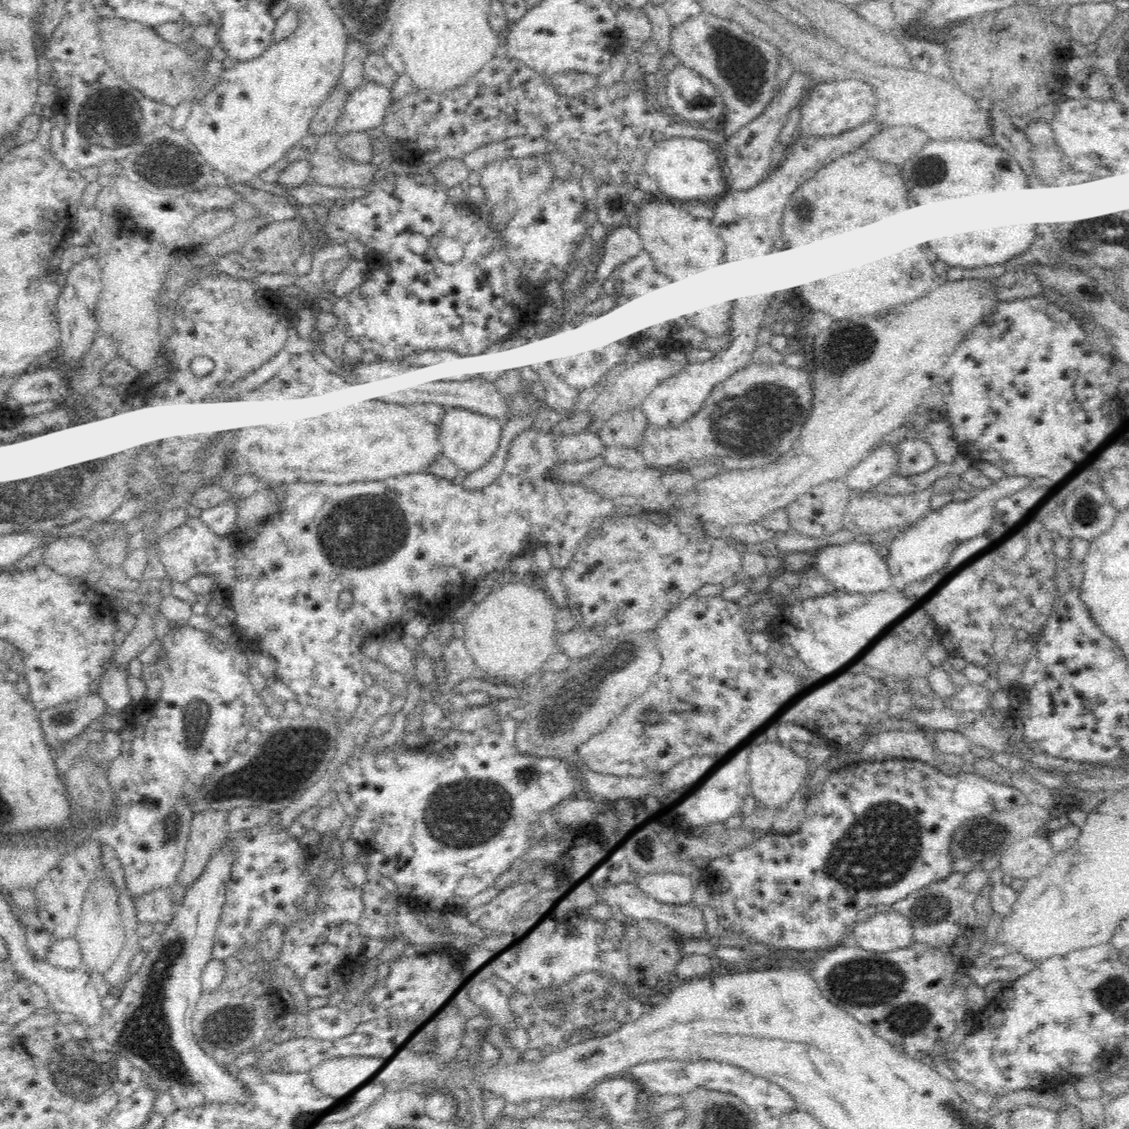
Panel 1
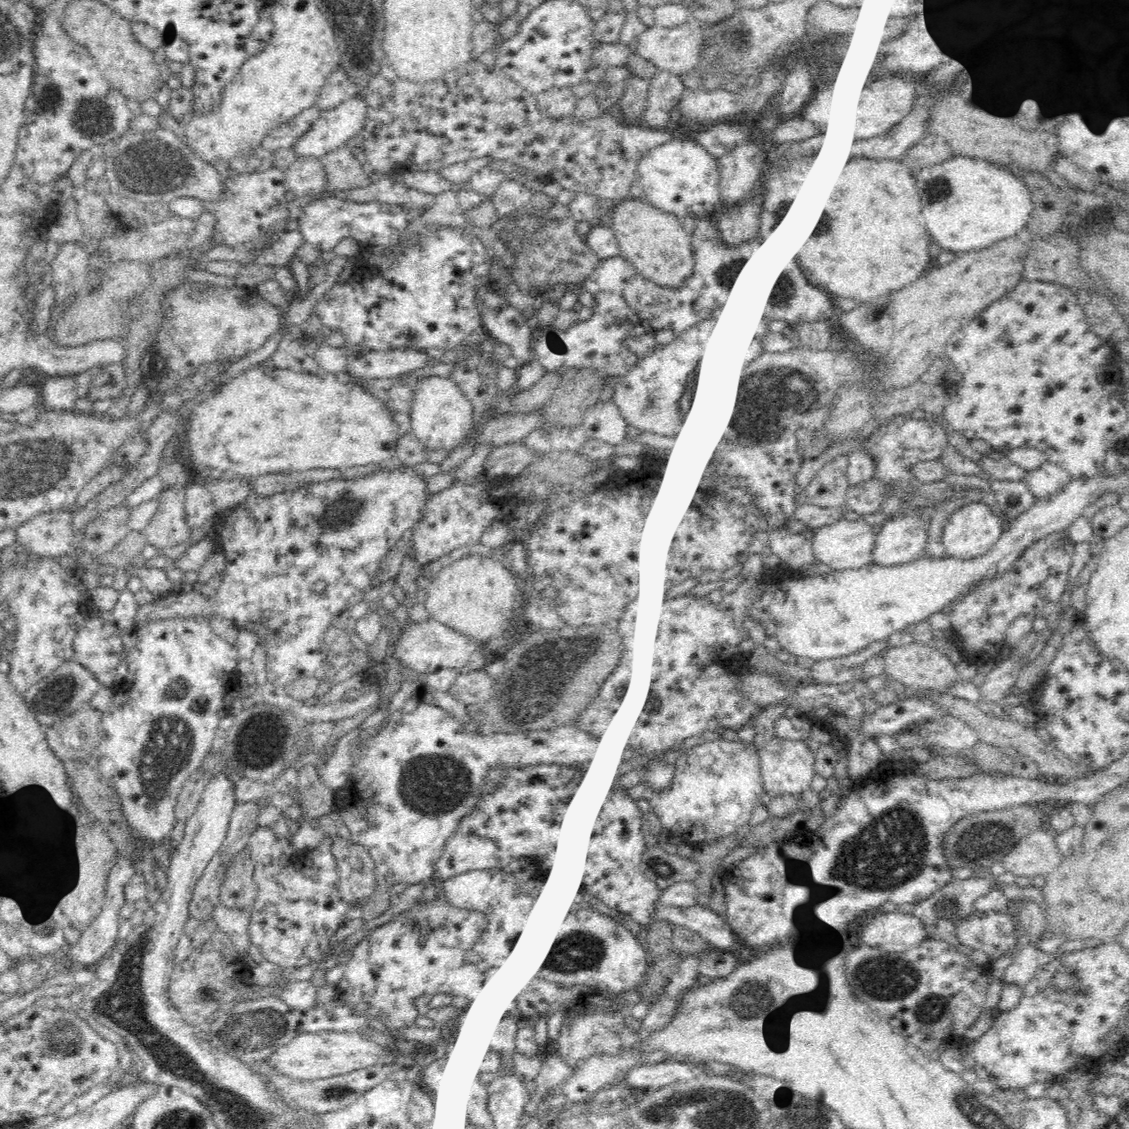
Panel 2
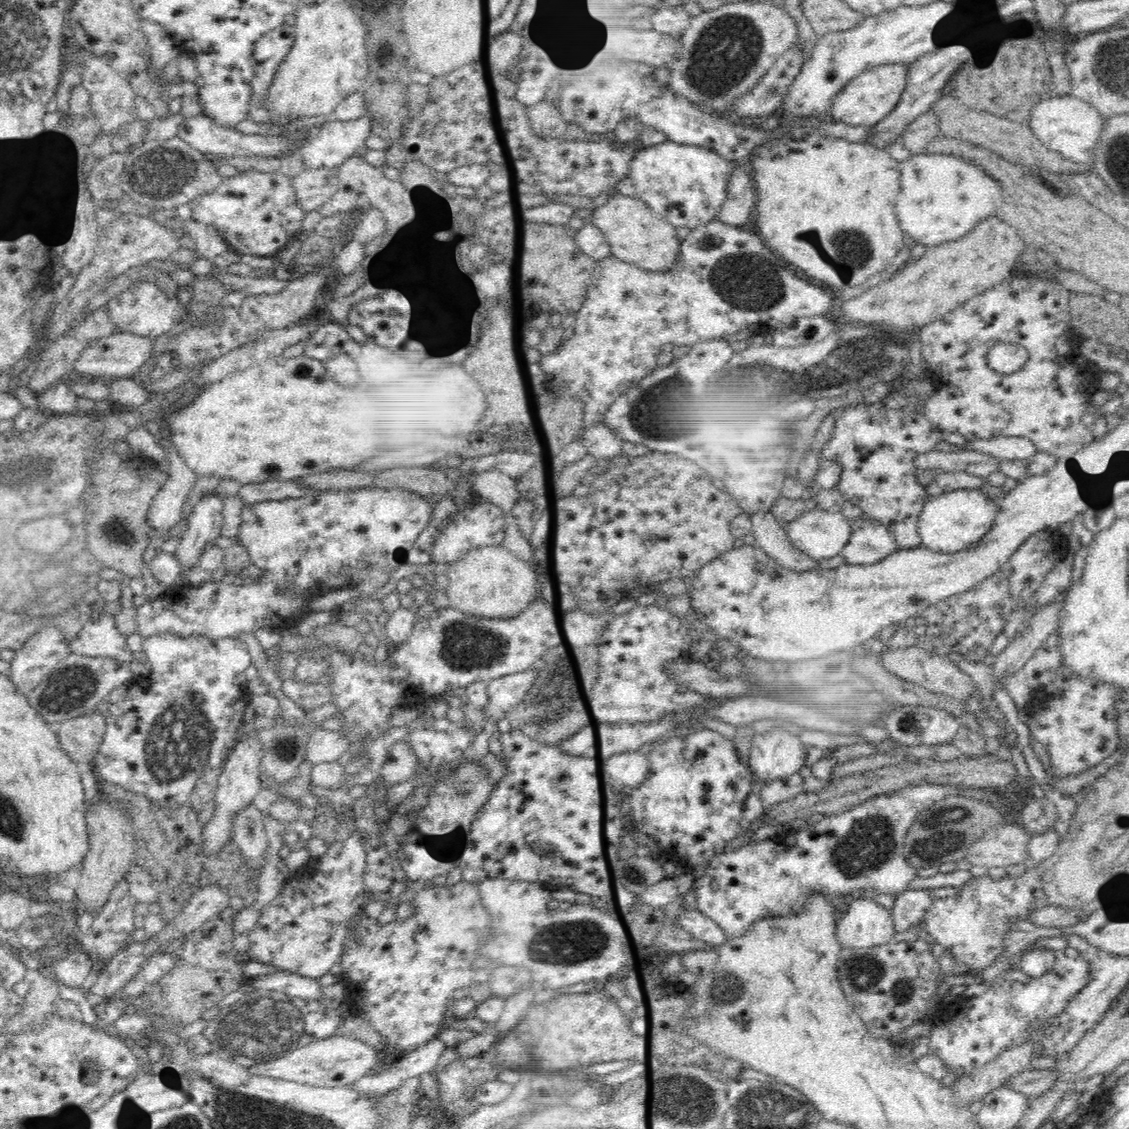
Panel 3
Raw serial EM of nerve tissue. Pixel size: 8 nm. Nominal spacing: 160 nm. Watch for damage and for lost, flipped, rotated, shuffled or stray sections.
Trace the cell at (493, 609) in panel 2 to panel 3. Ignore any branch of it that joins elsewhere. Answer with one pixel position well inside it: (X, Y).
(489, 582)

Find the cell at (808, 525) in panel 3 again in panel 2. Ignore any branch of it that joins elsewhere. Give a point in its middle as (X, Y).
(845, 546)

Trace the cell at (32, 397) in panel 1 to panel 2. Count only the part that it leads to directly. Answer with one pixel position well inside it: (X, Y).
(15, 399)

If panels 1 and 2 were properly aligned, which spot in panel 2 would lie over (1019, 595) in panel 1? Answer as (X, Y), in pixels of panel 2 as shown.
(1032, 595)

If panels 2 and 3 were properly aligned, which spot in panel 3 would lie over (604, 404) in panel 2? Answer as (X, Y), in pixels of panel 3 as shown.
(607, 412)

